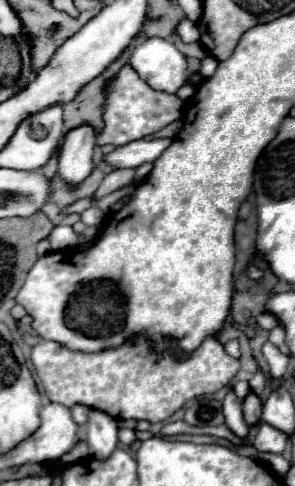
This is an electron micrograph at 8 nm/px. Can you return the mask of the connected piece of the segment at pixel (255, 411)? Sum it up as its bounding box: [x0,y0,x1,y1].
[243,392,261,426]

